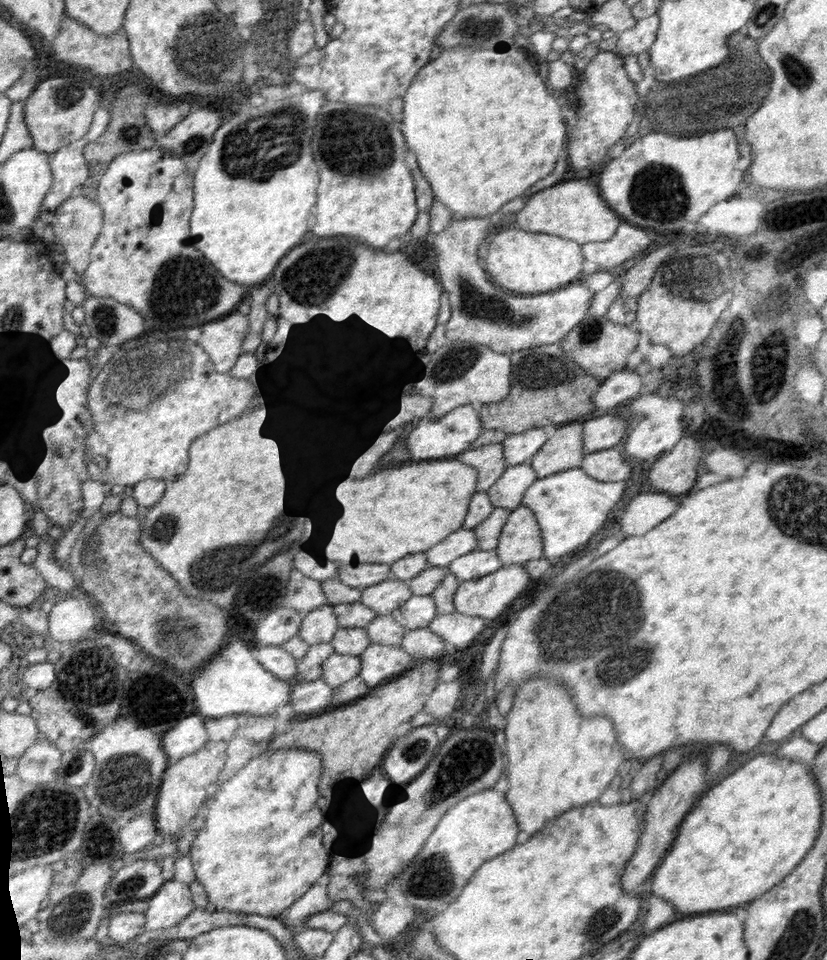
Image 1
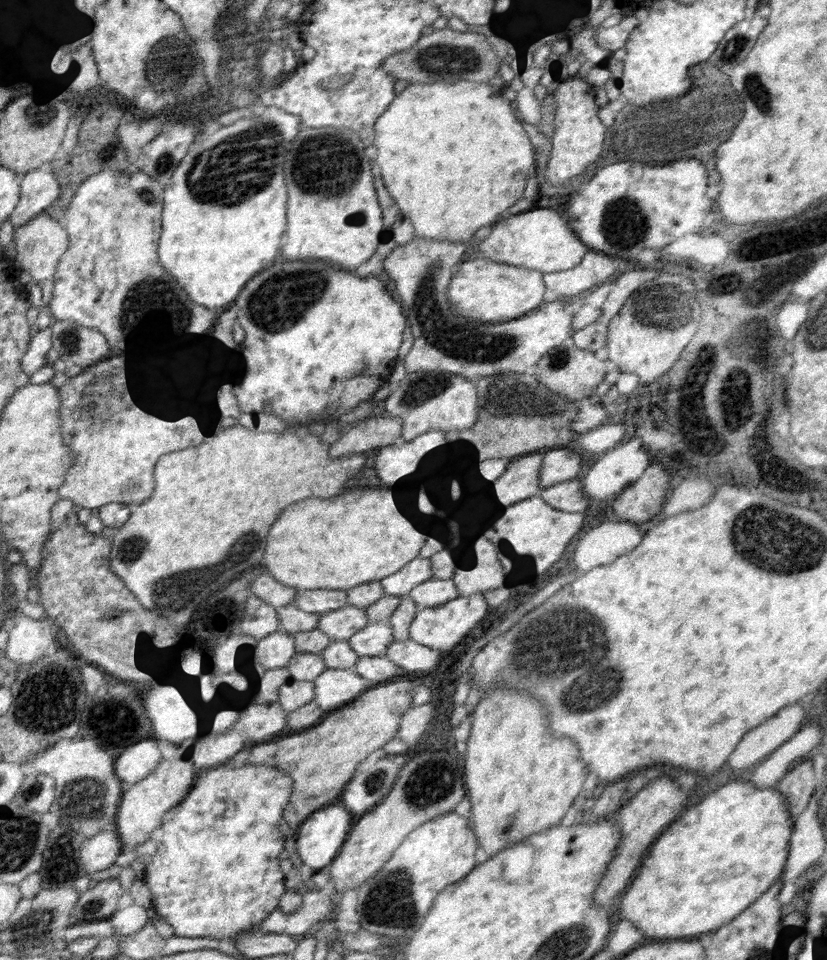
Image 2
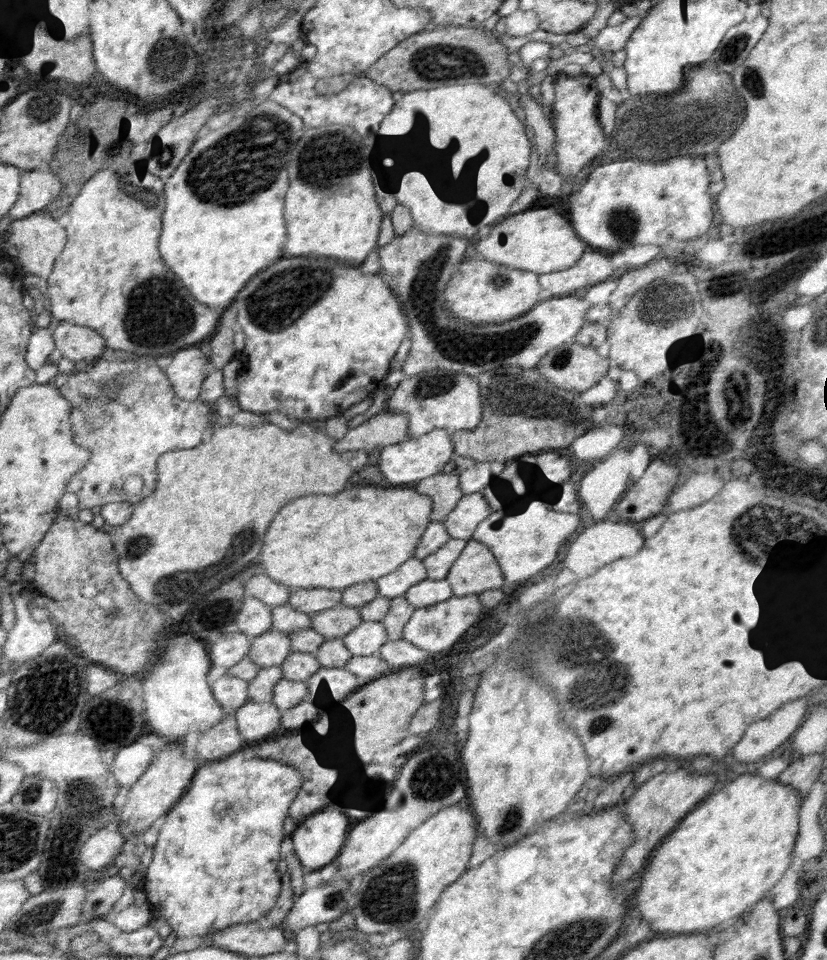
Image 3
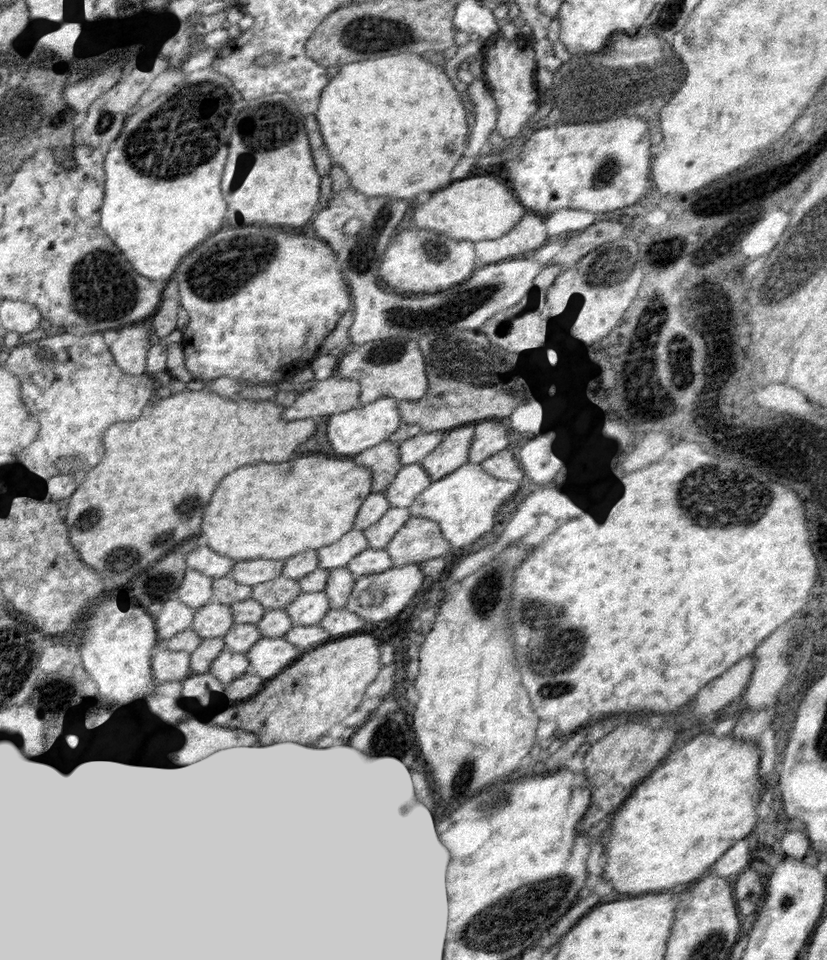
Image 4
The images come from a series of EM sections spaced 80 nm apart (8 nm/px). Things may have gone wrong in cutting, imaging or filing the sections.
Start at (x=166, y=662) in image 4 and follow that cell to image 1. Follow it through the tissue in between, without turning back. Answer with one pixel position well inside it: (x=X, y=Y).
(x=280, y=663)

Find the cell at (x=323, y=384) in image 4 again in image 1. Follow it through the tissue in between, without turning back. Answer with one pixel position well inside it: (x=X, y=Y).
(x=408, y=408)

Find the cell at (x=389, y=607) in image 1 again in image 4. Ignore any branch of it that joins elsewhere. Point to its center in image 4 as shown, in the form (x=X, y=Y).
(x=278, y=593)

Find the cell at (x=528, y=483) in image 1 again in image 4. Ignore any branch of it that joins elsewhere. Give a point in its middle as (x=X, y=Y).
(x=413, y=480)

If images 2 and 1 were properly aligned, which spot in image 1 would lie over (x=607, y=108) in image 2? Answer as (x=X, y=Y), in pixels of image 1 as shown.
(x=638, y=78)

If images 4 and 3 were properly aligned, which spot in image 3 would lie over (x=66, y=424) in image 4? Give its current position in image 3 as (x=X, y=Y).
(x=123, y=449)

